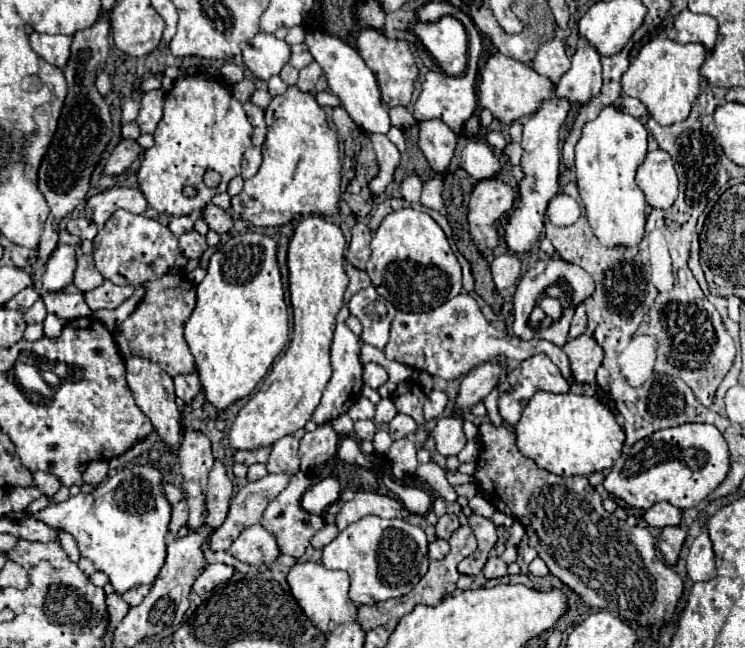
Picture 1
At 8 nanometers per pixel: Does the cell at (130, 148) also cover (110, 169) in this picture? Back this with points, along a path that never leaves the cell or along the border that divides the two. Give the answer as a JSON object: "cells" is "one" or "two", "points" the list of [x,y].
{"cells":"one","points":[[123,162]]}

